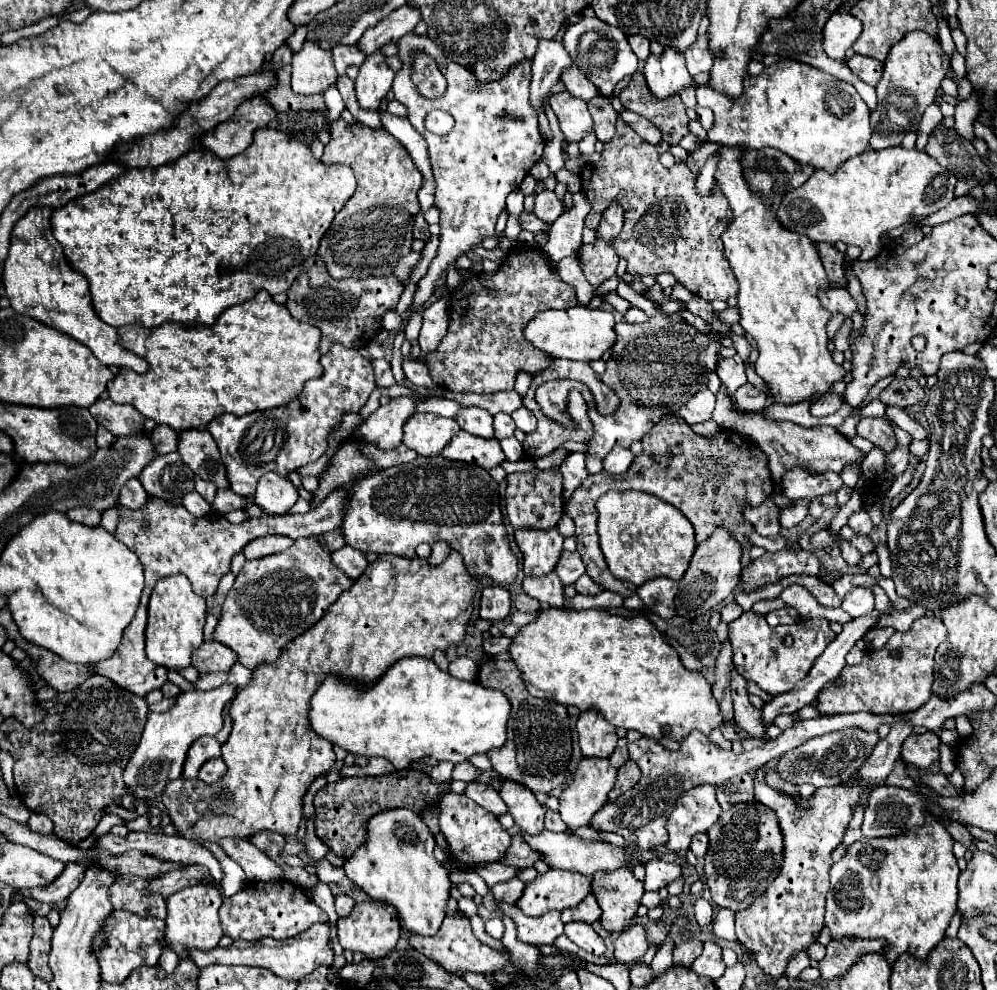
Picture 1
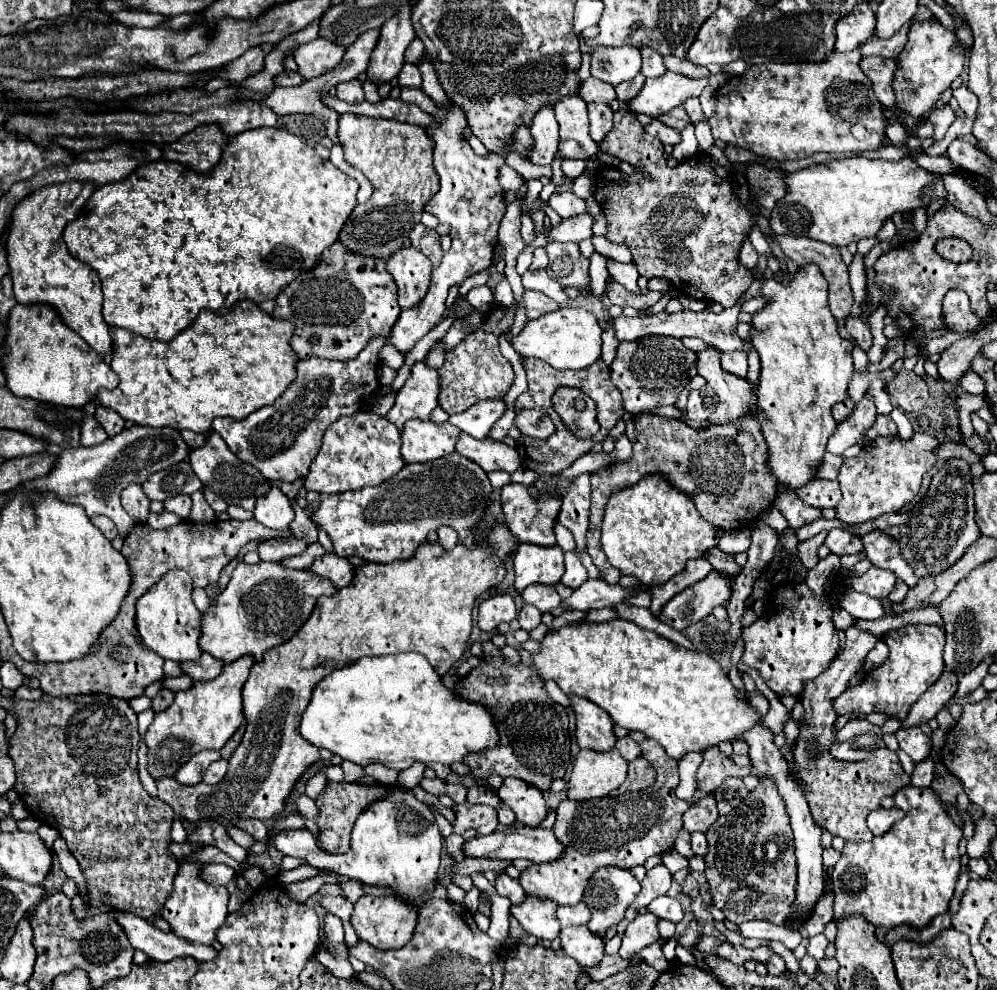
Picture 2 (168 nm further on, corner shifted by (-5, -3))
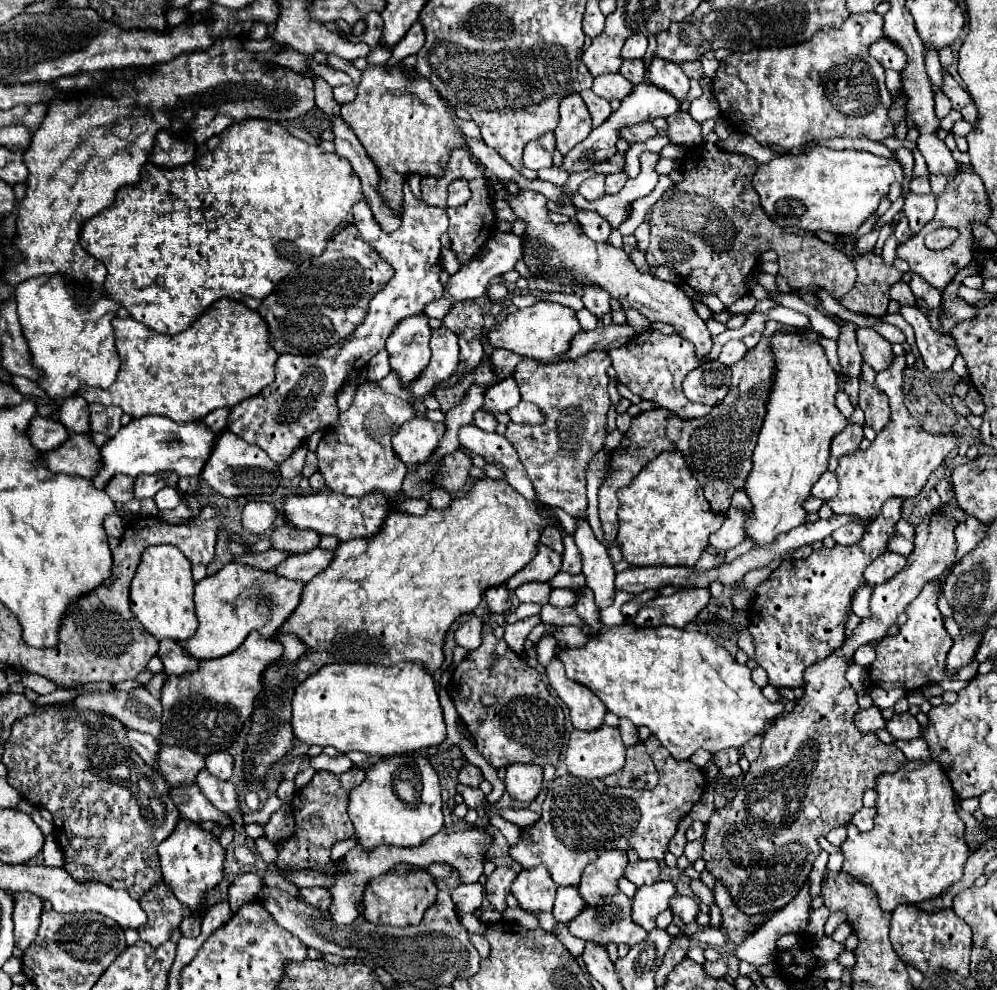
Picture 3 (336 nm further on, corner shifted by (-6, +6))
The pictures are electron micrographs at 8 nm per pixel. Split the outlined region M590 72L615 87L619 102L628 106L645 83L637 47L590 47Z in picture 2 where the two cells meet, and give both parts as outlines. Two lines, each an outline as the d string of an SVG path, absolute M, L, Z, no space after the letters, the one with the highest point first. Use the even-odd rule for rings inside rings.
M590 47L590 72L616 87L641 73L641 53L637 47Z
M639 73L634 77L634 80L618 84L618 86L615 87L615 92L619 102L624 106L628 106L633 97L638 96L639 92L642 91L644 83L645 77L642 73Z

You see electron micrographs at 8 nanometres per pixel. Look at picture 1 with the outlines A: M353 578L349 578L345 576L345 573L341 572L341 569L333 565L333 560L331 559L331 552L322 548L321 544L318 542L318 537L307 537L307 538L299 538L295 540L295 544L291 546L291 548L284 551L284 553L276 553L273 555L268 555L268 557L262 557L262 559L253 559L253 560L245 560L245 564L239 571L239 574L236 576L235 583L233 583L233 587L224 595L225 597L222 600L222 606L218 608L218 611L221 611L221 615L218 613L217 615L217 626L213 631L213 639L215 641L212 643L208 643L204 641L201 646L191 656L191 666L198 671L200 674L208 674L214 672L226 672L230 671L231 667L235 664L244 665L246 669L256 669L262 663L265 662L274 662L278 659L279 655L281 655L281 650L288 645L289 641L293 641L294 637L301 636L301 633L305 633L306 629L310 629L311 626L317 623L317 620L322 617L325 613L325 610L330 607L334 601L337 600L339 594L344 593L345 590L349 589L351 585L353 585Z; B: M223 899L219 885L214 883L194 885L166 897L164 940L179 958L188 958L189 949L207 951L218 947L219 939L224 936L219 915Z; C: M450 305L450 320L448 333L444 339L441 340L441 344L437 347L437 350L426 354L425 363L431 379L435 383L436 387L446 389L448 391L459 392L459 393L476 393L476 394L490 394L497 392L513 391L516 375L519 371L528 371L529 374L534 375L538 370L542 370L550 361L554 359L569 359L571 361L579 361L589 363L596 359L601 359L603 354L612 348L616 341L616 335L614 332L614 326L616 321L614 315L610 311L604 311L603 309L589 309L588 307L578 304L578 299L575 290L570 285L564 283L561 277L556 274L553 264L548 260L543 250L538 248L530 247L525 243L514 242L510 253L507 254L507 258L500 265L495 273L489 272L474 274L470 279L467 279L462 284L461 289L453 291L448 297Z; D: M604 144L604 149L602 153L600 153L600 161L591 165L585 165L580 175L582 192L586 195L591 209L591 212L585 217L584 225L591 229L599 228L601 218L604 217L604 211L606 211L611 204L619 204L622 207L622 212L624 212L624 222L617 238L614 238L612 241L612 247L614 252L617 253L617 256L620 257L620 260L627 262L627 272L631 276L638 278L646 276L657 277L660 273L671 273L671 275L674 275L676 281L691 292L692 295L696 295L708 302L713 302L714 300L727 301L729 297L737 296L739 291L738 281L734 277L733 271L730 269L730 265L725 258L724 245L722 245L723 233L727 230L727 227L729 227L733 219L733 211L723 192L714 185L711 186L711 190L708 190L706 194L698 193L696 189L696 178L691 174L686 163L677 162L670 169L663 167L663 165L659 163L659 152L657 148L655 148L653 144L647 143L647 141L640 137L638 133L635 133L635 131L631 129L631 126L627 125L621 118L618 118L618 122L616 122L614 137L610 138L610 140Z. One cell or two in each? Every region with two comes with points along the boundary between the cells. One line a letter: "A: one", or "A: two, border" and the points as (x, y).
A: two, border (214, 642), (221, 642), (230, 648), (236, 654), (237, 663)
B: one
C: two, border (578, 304), (563, 309), (540, 310), (521, 332), (530, 344), (552, 358)
D: one

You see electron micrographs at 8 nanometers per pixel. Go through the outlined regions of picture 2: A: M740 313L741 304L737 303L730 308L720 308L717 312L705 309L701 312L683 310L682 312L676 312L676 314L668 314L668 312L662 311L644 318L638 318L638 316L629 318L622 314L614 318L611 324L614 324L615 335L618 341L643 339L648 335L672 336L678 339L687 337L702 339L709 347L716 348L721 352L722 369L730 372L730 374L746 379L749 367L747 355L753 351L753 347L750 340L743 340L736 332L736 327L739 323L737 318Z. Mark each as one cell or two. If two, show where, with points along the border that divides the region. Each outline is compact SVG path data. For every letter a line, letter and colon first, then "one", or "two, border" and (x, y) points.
A: two, border (721, 353), (738, 350), (743, 351), (746, 355)

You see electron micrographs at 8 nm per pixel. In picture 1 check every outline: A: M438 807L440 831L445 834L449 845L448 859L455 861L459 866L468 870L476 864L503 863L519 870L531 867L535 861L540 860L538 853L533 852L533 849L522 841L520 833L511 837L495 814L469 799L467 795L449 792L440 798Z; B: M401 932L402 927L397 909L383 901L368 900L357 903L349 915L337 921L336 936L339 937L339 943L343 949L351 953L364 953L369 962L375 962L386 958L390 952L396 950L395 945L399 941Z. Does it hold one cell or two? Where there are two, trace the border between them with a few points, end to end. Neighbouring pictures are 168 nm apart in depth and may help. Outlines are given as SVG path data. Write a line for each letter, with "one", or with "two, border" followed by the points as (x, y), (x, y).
A: two, border (512, 837), (504, 855), (498, 862)
B: one

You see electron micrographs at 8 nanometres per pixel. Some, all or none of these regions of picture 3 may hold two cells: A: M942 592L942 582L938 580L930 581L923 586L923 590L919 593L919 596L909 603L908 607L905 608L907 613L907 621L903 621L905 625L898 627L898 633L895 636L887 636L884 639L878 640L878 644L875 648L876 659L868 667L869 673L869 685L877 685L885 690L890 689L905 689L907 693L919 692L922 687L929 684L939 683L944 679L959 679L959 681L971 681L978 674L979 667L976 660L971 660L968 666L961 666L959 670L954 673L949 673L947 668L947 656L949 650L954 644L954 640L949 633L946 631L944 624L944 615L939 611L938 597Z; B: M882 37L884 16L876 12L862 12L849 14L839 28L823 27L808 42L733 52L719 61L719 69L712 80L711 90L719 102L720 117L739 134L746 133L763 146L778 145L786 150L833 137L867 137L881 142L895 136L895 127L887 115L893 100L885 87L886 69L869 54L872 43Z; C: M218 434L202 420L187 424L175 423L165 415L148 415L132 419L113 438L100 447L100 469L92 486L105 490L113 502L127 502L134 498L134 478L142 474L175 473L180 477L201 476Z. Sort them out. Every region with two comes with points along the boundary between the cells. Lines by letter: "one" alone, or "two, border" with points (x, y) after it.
A: one
B: one
C: two, border (133, 478), (126, 474), (118, 473), (105, 485), (105, 490)

